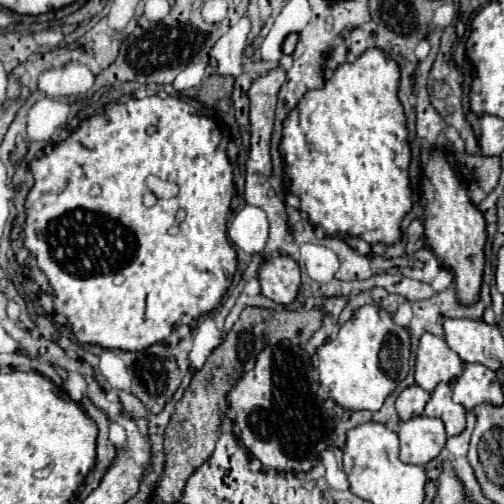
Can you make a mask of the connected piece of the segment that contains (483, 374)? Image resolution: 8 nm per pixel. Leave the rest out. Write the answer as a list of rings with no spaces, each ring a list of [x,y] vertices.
[[[475,363],[463,367],[463,373],[451,383],[451,391],[453,401],[461,403],[465,409],[475,409],[481,403],[503,403],[501,383],[497,381],[495,371]]]

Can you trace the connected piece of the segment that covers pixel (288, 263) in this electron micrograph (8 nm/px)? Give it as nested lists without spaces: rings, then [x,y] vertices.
[[[289,255],[267,257],[259,267],[257,279],[261,283],[261,295],[281,305],[289,305],[301,285],[299,265]]]

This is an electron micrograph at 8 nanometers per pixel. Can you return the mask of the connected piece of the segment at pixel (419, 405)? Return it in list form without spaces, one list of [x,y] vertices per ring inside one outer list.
[[[411,385],[407,389],[403,389],[395,401],[395,409],[399,413],[399,419],[407,421],[411,417],[417,417],[423,413],[425,403],[429,401],[429,393],[425,389],[421,389],[419,385]]]

